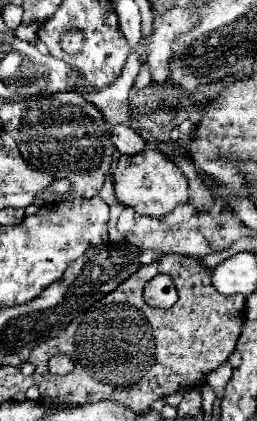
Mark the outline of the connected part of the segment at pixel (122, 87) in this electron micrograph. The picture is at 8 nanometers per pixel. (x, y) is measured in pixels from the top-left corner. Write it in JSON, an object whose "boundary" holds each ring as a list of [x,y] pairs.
{"boundary":[[[132,54],[126,62],[126,70],[118,76],[118,80],[114,80],[112,86],[106,86],[98,92],[82,92],[82,96],[86,98],[86,102],[94,104],[98,108],[98,112],[102,112],[102,118],[106,120],[108,128],[116,126],[116,124],[126,124],[134,130],[140,132],[140,136],[148,142],[154,144],[158,150],[162,150],[164,154],[174,154],[174,146],[154,138],[144,126],[140,126],[134,118],[132,118],[132,106],[130,106],[130,88],[136,80],[140,72],[140,62],[138,56]]]}

